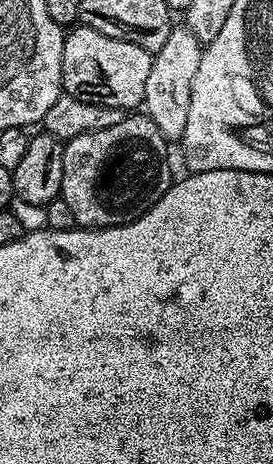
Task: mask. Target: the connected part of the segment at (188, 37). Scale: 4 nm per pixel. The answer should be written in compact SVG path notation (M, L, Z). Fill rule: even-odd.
M185 25L175 26L168 33L168 41L160 50L153 52L148 69L148 81L144 81L144 113L167 137L181 136L188 125L188 105L192 101L192 81L196 81L196 69L200 69L203 40L196 38L194 32Z

